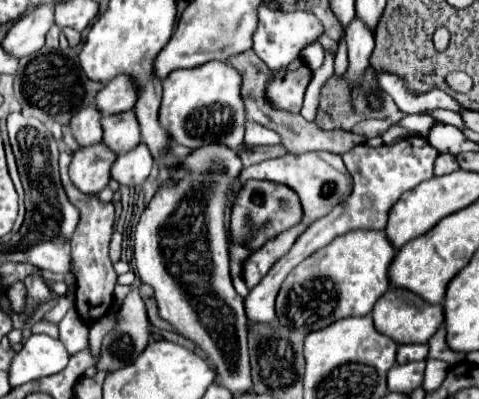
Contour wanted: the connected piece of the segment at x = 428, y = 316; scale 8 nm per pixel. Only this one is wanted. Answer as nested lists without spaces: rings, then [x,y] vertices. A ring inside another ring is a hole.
[[[389,288],[373,308],[373,322],[379,332],[391,336],[397,344],[423,344],[443,324],[443,304],[429,304],[405,288]]]

